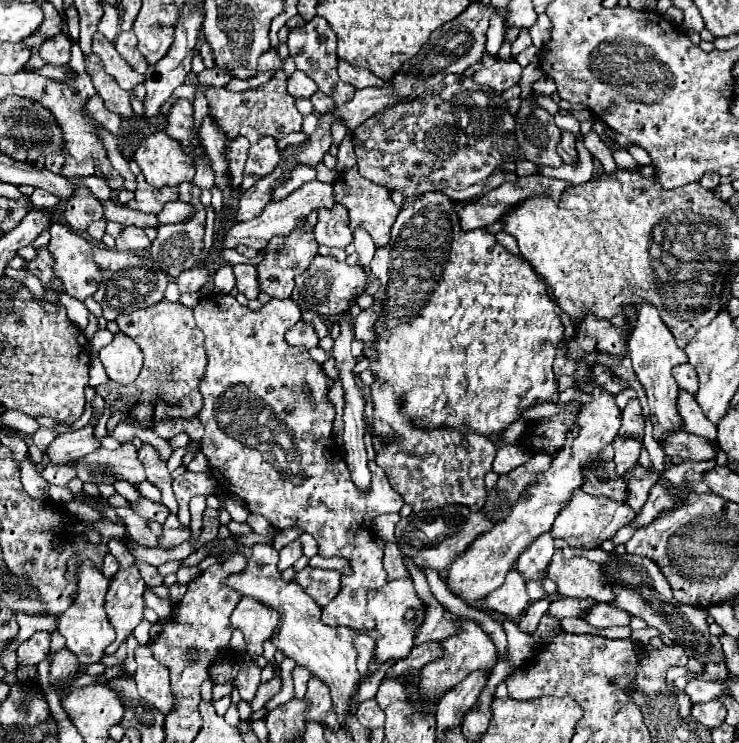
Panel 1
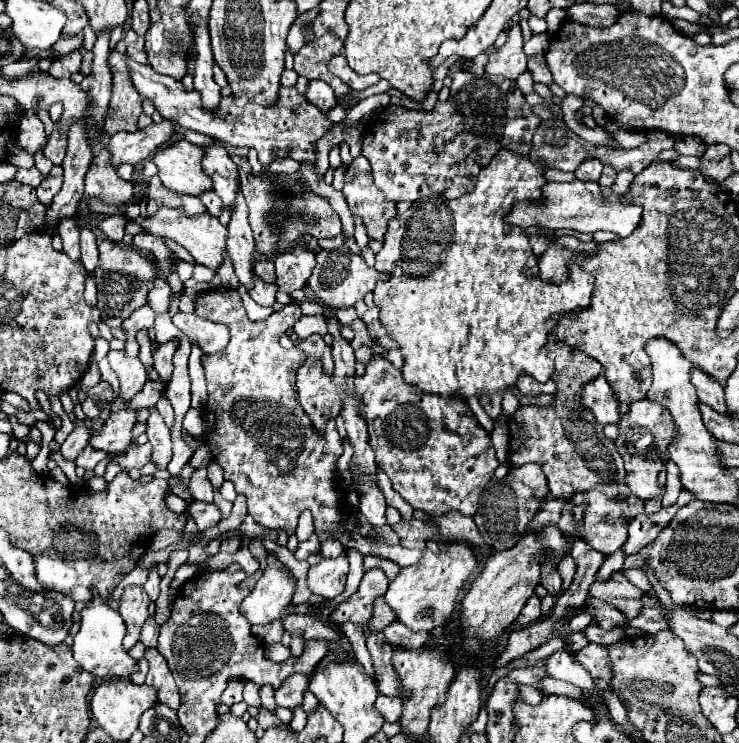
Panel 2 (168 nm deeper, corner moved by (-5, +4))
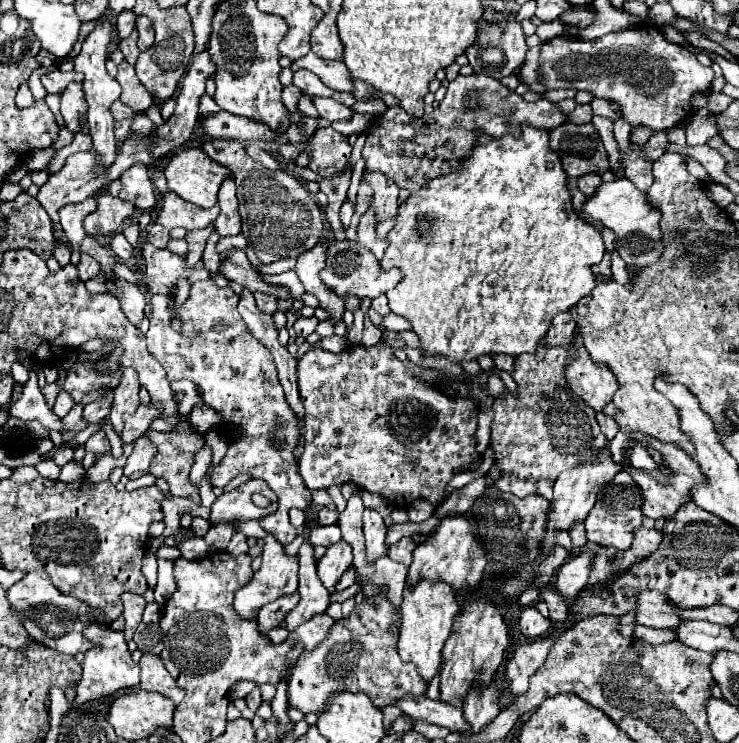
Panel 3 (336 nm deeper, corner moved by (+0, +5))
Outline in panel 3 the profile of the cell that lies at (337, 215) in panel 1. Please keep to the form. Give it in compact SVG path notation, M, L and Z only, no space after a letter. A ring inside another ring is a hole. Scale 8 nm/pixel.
M205 139L199 143L199 149L235 173L239 213L243 221L241 235L249 241L249 247L253 247L261 263L269 265L285 257L297 257L321 241L325 231L323 209L315 203L313 193L309 193L299 179L285 171L269 171L261 163L253 161L247 155L245 141Z

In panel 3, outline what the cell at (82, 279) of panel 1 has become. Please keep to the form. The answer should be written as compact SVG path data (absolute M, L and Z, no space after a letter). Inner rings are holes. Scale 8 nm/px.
M87 197L83 203L77 205L65 205L59 215L61 215L61 227L67 233L69 241L71 241L71 265L79 263L79 241L83 241L83 237L87 235L83 229L83 219L95 211L95 199Z

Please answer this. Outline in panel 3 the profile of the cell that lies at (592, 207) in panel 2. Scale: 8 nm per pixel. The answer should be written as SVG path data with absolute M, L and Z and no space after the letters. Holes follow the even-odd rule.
M615 179L611 183L603 183L599 191L589 197L583 205L583 213L591 215L595 221L601 221L605 227L609 227L615 233L615 251L619 257L633 267L649 267L655 265L663 253L661 243L661 213L647 203L645 191L639 191L631 181L627 179Z

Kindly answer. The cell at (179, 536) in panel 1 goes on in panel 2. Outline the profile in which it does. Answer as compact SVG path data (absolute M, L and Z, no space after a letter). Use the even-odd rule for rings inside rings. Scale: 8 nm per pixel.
M192 502L184 514L186 514L186 518L194 520L198 532L204 532L206 528L212 528L212 526L216 526L220 522L220 512L218 512L216 504Z

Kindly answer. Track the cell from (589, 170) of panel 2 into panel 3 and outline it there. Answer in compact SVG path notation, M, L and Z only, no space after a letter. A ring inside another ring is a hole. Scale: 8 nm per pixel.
M587 173L587 175L583 175L583 177L577 179L577 187L579 187L579 191L585 197L591 197L599 189L599 185L601 185L601 177L595 175L595 173Z

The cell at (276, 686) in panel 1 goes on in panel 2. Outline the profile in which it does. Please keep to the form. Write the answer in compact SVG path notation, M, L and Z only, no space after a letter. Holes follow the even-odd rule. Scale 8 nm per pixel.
M292 674L282 682L282 686L274 692L276 706L294 708L302 704L304 690L308 688L308 674Z

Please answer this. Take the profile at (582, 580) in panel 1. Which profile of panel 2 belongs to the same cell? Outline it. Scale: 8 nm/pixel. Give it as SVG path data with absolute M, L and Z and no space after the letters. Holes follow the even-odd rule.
M620 570L610 574L610 578L606 578L606 580L594 580L590 584L592 598L598 598L602 602L616 606L626 618L634 618L636 614L640 614L640 610L642 610L640 594L642 594L642 590L636 588L634 584L630 584Z

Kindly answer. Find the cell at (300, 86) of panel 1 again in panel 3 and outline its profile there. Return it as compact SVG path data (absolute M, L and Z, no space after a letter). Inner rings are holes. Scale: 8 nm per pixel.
M313 97L313 105L317 107L319 115L329 121L347 121L353 117L353 109L337 103L337 101L331 101L327 97Z

